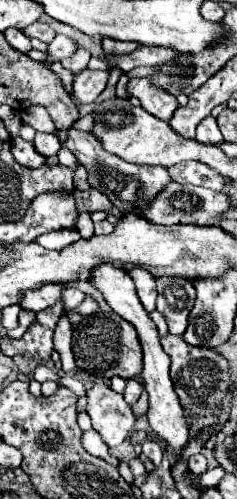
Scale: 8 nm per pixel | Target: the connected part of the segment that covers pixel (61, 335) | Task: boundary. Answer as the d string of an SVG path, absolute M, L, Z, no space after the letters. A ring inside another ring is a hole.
M61 316L57 322L57 328L55 328L55 350L61 356L63 370L75 368L75 358L73 358L73 350L71 350L71 334L73 334L73 326L71 326L69 318Z

